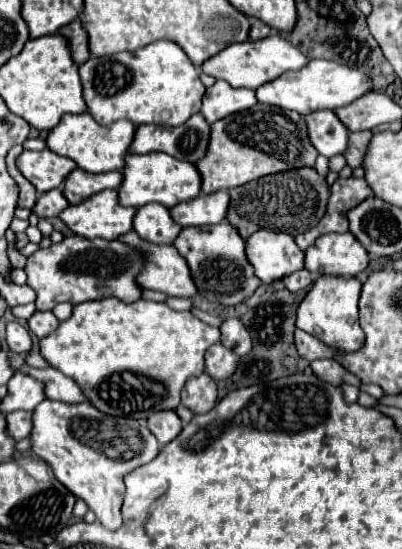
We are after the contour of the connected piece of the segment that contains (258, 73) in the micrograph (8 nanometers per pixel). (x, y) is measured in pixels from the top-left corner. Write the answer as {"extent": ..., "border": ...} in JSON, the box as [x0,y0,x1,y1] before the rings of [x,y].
{"extent":[201,34,309,90],"border":[[[273,34],[273,36],[267,36],[257,42],[247,40],[247,42],[239,42],[239,44],[229,44],[225,50],[221,50],[213,58],[205,60],[201,64],[201,70],[205,74],[213,76],[215,80],[229,82],[233,88],[253,88],[255,90],[261,84],[271,82],[289,70],[303,68],[307,62],[309,60],[289,40],[285,40],[279,34]]]}

